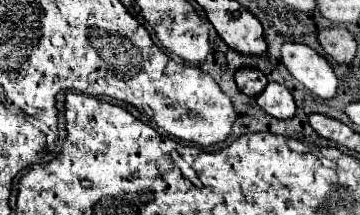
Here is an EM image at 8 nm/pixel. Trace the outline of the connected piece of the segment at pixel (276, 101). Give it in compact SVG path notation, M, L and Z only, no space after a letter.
M270 82L264 88L264 92L258 94L256 102L266 114L280 118L280 120L290 120L296 112L296 104L294 104L290 90L282 84L276 84L276 82Z

